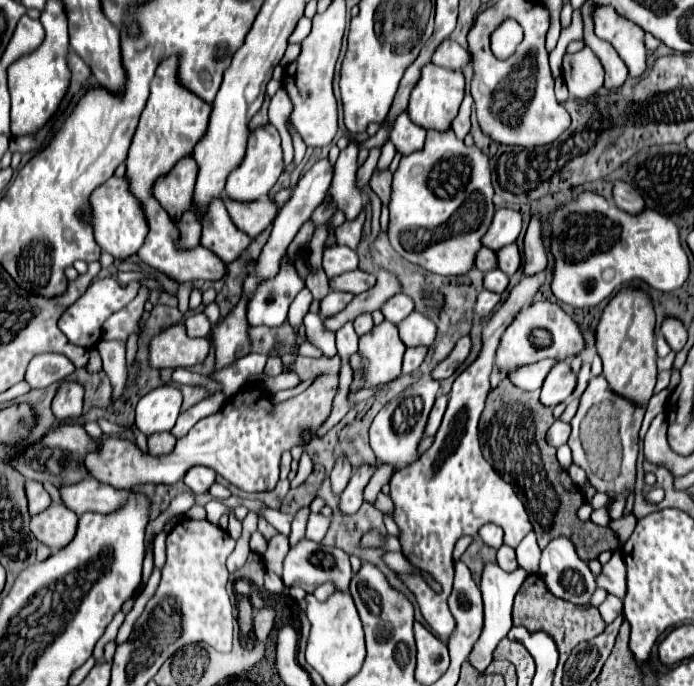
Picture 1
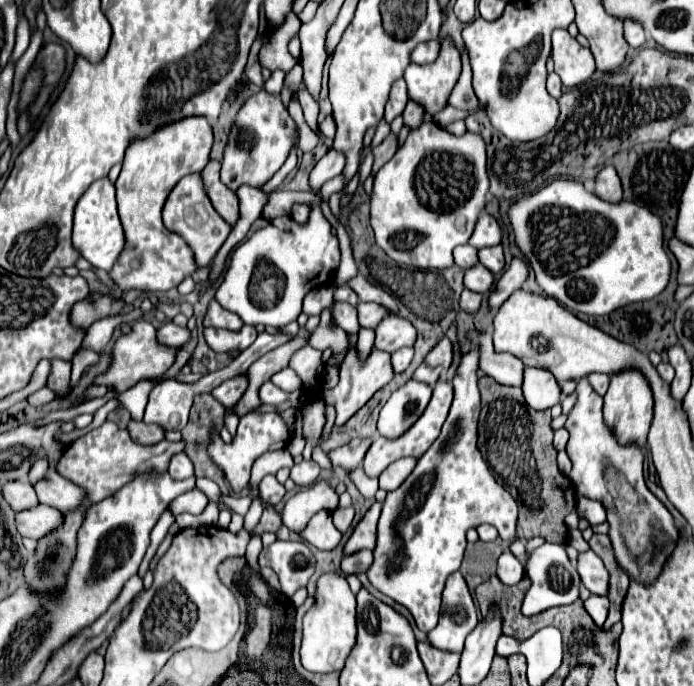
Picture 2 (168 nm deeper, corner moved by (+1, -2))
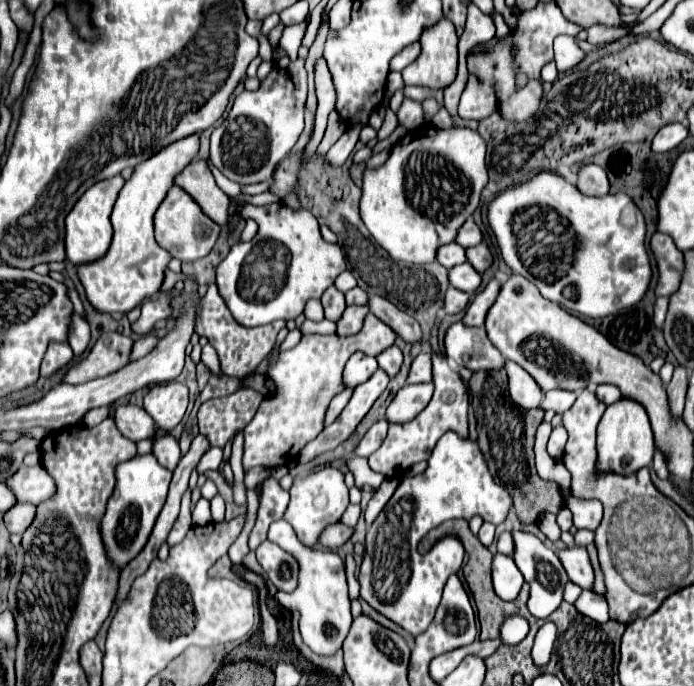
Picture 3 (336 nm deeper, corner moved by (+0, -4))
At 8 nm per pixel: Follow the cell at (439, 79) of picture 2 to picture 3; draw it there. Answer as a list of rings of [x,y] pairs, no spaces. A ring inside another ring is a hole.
[[[440,19],[420,37],[420,57],[402,71],[406,85],[422,85],[432,91],[448,87],[458,71],[458,35],[448,19]]]

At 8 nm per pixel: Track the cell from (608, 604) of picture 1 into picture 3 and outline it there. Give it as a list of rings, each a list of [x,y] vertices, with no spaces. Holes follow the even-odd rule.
[[[582,591],[582,595],[578,597],[578,601],[574,605],[582,615],[594,619],[596,623],[606,623],[610,619],[606,599],[594,591]]]

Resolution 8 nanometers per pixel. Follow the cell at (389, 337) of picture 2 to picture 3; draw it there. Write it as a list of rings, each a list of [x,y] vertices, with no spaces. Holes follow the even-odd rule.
[[[368,313],[362,331],[356,335],[304,335],[296,347],[284,351],[268,369],[268,375],[278,387],[276,395],[264,399],[254,419],[244,427],[244,471],[250,471],[256,465],[268,469],[288,465],[300,453],[300,449],[322,431],[322,421],[330,399],[344,389],[342,369],[350,355],[356,351],[380,355],[392,347],[396,339],[398,335],[386,323]]]

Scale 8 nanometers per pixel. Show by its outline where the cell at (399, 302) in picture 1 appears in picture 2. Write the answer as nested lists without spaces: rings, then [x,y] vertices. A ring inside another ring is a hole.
[[[359,303],[357,313],[359,313],[359,325],[369,329],[375,329],[375,325],[379,325],[379,321],[387,315],[387,311],[381,305],[377,307],[375,303]]]

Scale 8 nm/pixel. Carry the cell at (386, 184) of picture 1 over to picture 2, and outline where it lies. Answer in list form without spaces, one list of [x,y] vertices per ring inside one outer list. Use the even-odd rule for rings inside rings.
[[[389,133],[385,139],[383,139],[383,143],[381,145],[377,145],[377,147],[373,147],[373,155],[375,155],[375,163],[373,163],[373,175],[395,155],[395,151],[397,151],[397,147],[399,147],[399,143],[397,143],[397,135],[393,135],[393,133]]]

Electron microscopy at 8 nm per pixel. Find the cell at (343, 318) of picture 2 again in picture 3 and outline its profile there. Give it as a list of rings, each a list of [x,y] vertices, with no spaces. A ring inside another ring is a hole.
[[[328,287],[328,291],[324,291],[322,295],[322,305],[324,305],[324,313],[326,319],[330,321],[340,321],[344,309],[346,309],[346,301],[344,301],[344,293],[340,293],[336,287]]]

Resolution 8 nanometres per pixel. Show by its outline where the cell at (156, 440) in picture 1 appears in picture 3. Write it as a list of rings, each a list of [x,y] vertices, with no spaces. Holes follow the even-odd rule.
[[[118,405],[114,411],[114,421],[122,435],[134,443],[150,439],[156,433],[154,419],[142,407],[136,405]]]

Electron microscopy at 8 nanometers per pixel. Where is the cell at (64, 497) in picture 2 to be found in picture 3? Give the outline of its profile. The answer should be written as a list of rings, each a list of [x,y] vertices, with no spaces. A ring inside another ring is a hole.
[[[42,465],[20,467],[6,483],[20,503],[40,505],[56,493],[56,483],[52,477],[48,477],[48,471],[44,471]]]

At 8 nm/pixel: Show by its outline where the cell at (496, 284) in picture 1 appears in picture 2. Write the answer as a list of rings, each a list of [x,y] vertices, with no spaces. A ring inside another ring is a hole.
[[[473,265],[465,271],[463,285],[475,293],[487,293],[493,285],[493,273],[483,269],[483,265]]]

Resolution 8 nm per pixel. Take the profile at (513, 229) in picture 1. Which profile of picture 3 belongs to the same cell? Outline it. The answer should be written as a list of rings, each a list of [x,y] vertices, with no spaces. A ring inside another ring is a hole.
[[[470,217],[470,219],[462,225],[462,229],[458,231],[456,243],[458,243],[458,245],[462,245],[464,249],[468,249],[468,247],[472,247],[472,245],[480,245],[480,243],[482,243],[482,231],[480,231],[480,227],[474,223],[474,219],[472,219],[472,217]]]

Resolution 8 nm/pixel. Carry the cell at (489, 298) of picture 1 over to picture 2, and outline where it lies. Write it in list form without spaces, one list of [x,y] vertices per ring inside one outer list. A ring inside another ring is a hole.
[[[463,289],[461,293],[461,299],[459,299],[459,307],[465,311],[465,313],[475,313],[481,305],[481,293],[473,293],[469,289]]]

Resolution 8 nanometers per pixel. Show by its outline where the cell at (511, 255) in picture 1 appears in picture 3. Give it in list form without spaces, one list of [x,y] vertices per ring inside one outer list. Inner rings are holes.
[[[480,243],[476,247],[466,249],[466,257],[468,257],[468,263],[476,267],[478,273],[484,273],[492,265],[492,253],[486,243]]]

